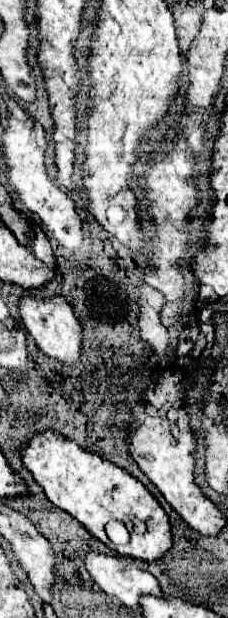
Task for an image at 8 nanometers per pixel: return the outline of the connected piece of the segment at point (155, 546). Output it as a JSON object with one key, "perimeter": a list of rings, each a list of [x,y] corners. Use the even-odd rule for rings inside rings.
{"perimeter":[[[56,430],[32,434],[30,440],[22,444],[22,462],[54,506],[74,516],[100,542],[104,542],[118,554],[150,562],[158,556],[164,556],[164,552],[170,548],[172,540],[166,512],[140,480],[136,480],[132,474],[118,468],[116,464],[80,448],[74,440]],[[110,520],[120,520],[126,524],[130,540],[124,546],[116,546],[106,536],[104,526]]]}

